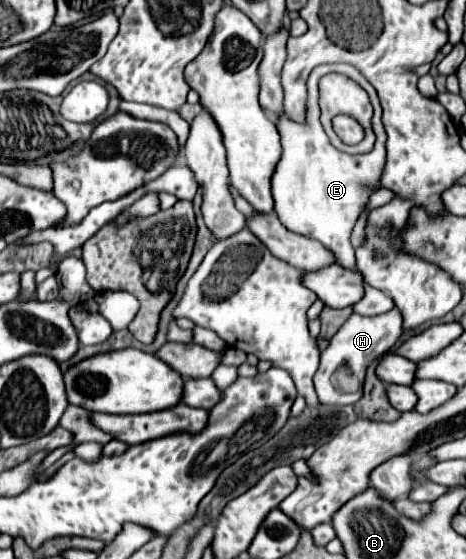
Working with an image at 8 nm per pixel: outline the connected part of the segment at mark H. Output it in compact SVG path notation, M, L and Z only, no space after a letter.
M396 308L380 316L360 316L350 314L342 328L332 336L330 346L320 354L318 374L314 374L314 386L318 400L326 406L348 406L362 398L362 386L366 370L372 362L382 358L402 334L402 316Z

